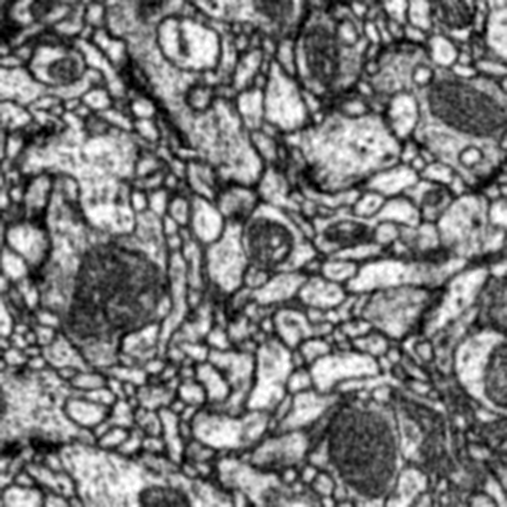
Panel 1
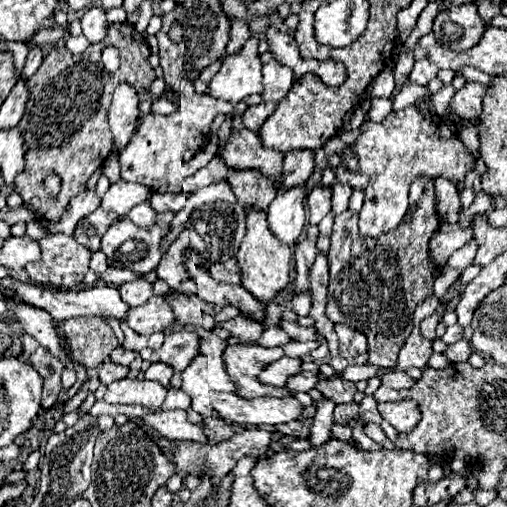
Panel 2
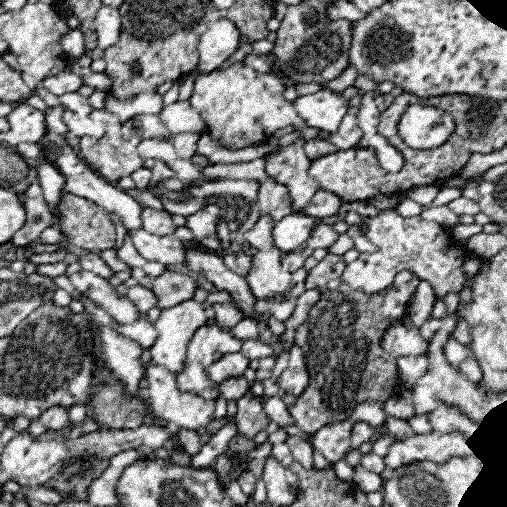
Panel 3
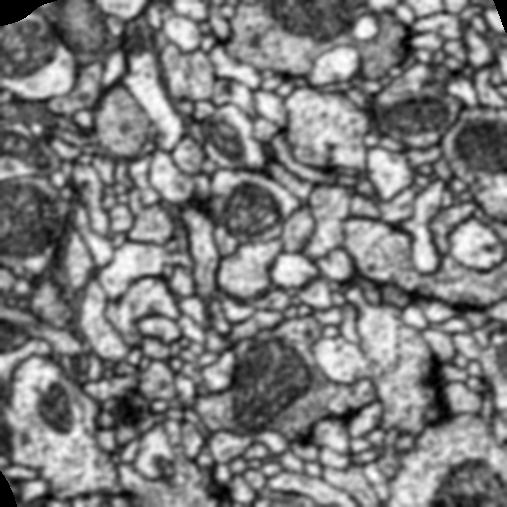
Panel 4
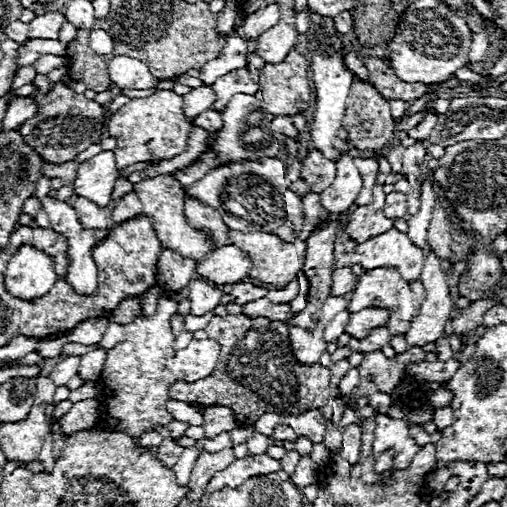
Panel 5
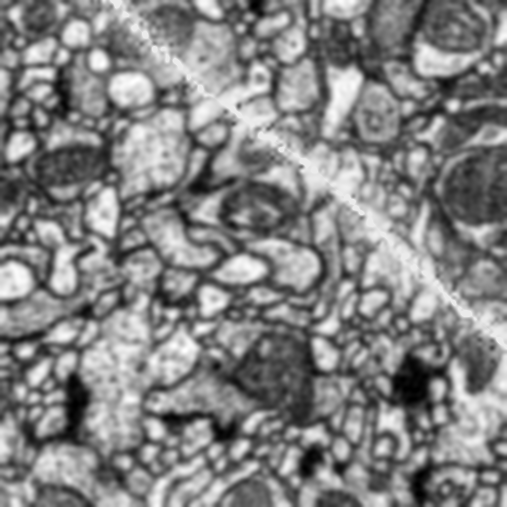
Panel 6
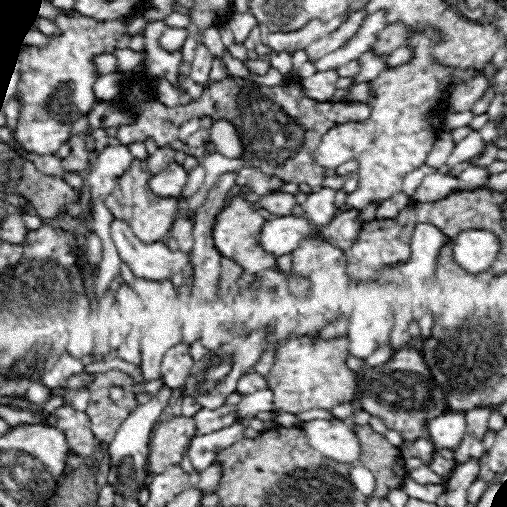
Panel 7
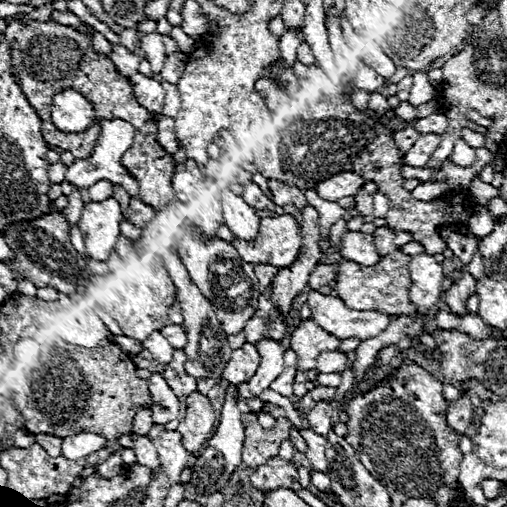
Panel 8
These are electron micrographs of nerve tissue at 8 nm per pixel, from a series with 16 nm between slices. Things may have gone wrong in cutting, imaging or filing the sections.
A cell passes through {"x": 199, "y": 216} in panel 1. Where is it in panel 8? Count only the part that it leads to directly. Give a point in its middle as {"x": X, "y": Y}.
{"x": 241, "y": 219}

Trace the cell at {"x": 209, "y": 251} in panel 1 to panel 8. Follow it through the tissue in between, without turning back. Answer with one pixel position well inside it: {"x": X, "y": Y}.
{"x": 278, "y": 242}

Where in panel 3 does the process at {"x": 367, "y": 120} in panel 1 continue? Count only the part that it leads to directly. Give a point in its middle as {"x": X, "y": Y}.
{"x": 243, "y": 107}

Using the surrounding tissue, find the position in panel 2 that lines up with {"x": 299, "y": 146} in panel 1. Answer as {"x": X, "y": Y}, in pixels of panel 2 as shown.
{"x": 216, "y": 113}

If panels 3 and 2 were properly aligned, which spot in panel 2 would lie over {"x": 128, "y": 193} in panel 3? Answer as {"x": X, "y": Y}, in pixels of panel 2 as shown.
{"x": 99, "y": 284}

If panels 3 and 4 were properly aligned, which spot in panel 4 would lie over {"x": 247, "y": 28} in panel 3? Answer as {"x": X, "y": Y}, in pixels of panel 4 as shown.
{"x": 368, "y": 65}

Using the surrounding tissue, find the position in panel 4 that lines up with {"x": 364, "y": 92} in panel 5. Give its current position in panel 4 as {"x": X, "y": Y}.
{"x": 113, "y": 95}

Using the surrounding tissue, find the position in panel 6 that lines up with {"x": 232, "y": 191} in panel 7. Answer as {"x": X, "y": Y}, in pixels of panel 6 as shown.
{"x": 312, "y": 302}

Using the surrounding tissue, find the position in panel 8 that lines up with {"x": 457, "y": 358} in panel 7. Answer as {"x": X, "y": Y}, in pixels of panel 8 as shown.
{"x": 14, "y": 192}

